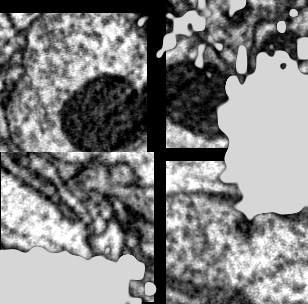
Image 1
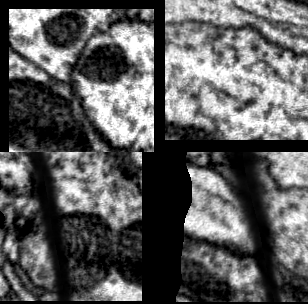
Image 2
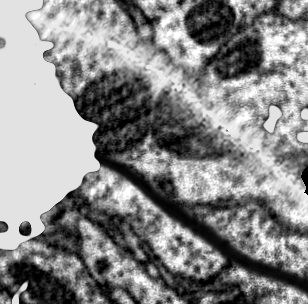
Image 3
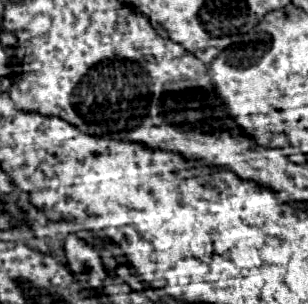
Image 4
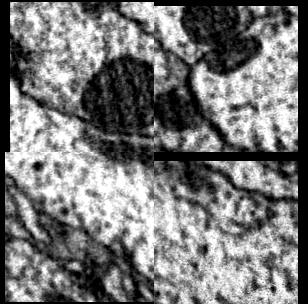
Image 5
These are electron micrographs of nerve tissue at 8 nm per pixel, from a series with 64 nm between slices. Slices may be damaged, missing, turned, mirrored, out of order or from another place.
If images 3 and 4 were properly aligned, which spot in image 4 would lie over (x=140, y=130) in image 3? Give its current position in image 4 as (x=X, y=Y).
(x=142, y=110)

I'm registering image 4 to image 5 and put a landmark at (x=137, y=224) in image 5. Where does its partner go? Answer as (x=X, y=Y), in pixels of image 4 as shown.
(x=132, y=226)

